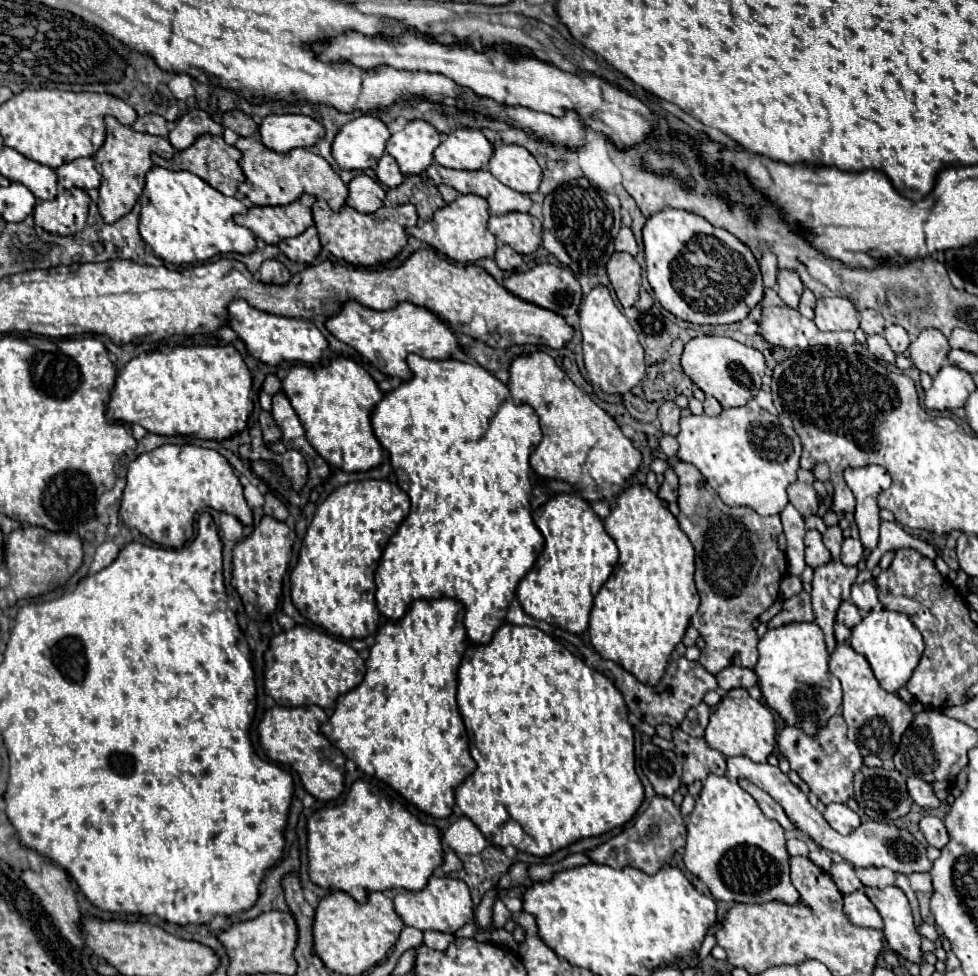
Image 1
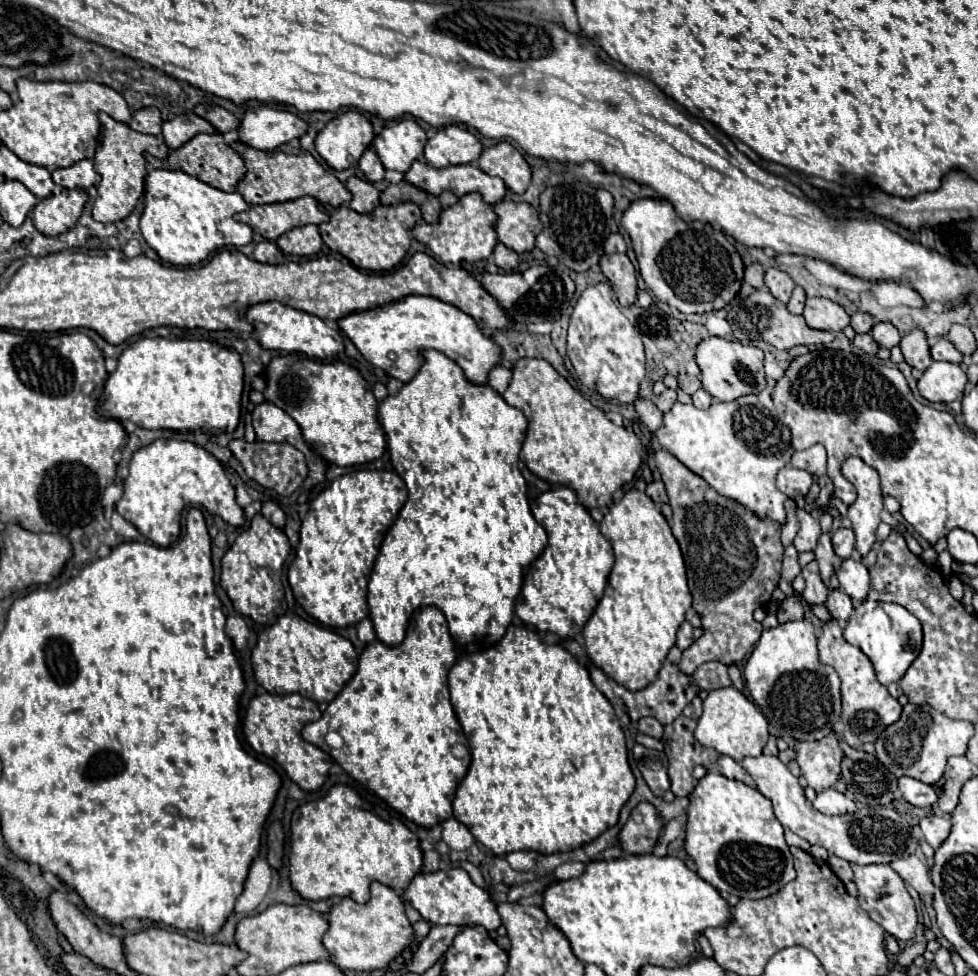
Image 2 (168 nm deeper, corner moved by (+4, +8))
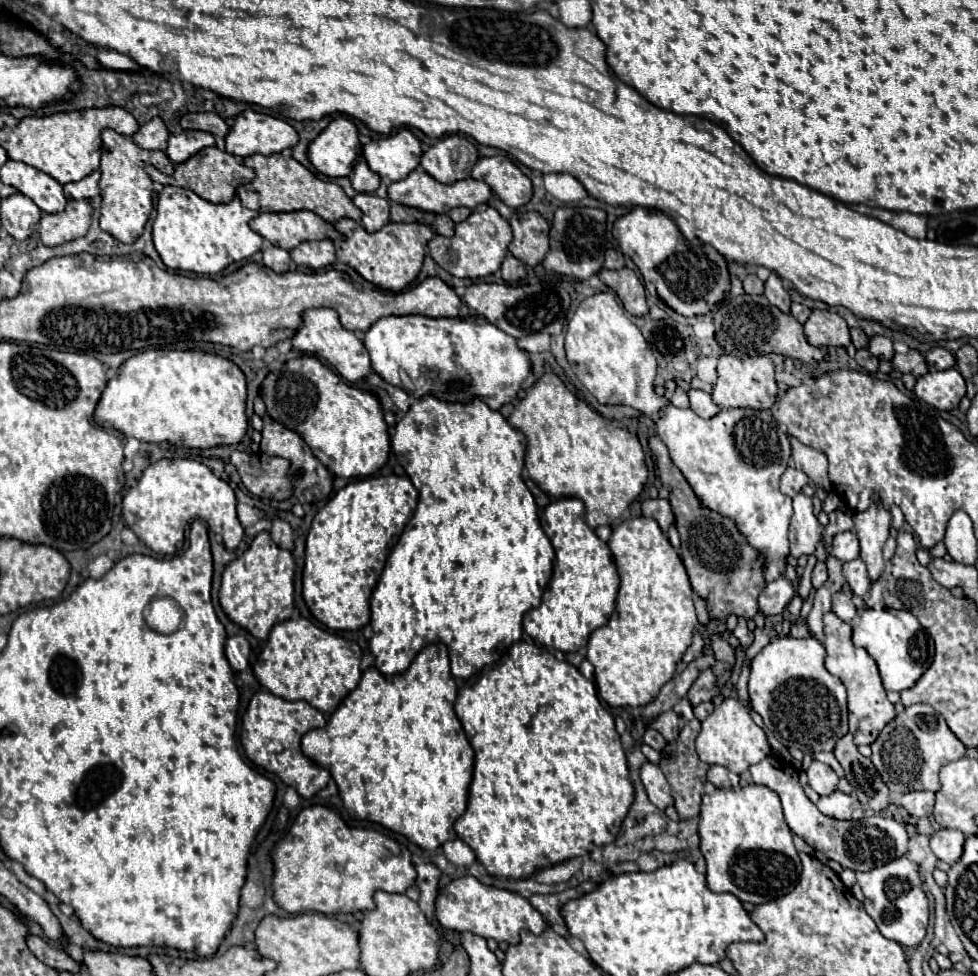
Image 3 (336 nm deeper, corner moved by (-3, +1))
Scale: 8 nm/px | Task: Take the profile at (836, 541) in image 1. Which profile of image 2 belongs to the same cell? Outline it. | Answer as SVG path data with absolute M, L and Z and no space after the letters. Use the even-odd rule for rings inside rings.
M822 534L822 536L820 536L818 546L814 548L814 556L816 556L814 560L816 560L818 566L820 566L822 582L828 584L828 582L830 582L830 576L834 574L834 566L832 566L832 562L834 562L834 558L836 558L836 554L834 554L834 550L832 550L830 534Z

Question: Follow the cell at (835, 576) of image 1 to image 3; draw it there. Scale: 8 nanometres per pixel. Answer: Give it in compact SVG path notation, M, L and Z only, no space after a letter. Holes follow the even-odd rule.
M819 561L813 569L813 589L819 589L827 581L827 567L823 561Z

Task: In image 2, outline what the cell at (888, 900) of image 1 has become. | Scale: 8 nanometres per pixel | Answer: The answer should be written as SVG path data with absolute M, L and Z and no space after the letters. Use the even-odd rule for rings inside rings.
M850 864L850 866L854 870L854 884L858 886L858 902L868 912L868 916L896 940L902 942L912 940L916 930L916 908L898 872L894 872L890 864L868 864L868 866Z

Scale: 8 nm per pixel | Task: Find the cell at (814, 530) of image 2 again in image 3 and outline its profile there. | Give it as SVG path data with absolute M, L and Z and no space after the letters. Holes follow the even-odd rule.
M803 493L793 497L793 517L789 525L791 557L799 559L801 555L813 555L817 545L823 539L823 525L813 513L813 503Z

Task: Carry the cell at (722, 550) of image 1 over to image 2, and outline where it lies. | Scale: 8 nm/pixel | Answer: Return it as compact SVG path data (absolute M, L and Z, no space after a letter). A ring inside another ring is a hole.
M656 450L656 468L662 474L662 482L666 484L668 502L672 506L672 534L680 544L686 570L688 570L688 586L692 592L692 606L702 618L704 634L694 640L694 644L682 652L682 660L678 662L680 672L692 674L700 664L716 660L722 664L738 664L742 662L758 642L758 636L762 634L762 624L754 620L754 610L764 608L774 588L778 588L780 582L780 570L782 570L782 556L784 546L780 544L780 526L774 524L774 520L758 520L750 510L742 508L738 502L718 496L714 488L710 488L700 476L690 472L680 460L676 460L666 450Z

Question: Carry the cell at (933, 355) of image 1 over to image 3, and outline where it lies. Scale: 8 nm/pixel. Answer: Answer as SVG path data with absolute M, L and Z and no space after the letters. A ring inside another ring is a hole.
M911 349L909 353L905 355L895 355L893 357L893 367L899 369L901 373L911 373L915 377L923 377L927 373L927 363L925 363L925 357L917 351L917 349Z

